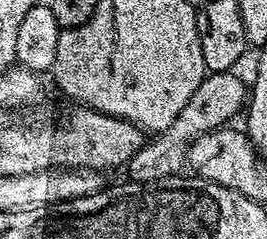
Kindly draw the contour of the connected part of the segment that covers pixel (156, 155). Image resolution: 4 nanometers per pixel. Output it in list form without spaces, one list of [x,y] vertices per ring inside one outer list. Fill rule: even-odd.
[[[210,72],[202,79],[200,88],[196,88],[196,92],[192,92],[192,100],[188,100],[188,104],[184,104],[184,108],[180,108],[180,116],[172,123],[167,130],[161,131],[157,136],[147,141],[142,147],[131,156],[130,161],[126,163],[124,170],[128,172],[129,181],[132,182],[159,182],[165,178],[172,178],[183,173],[183,168],[187,165],[187,154],[189,146],[194,142],[202,140],[206,133],[212,133],[213,130],[219,130],[227,124],[233,123],[233,118],[243,113],[244,107],[248,102],[248,86],[237,78],[234,72]]]

